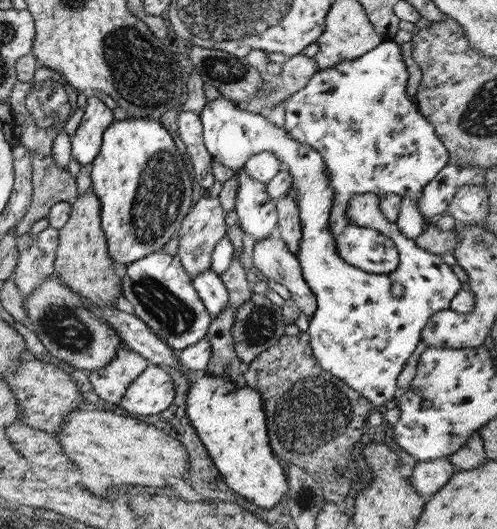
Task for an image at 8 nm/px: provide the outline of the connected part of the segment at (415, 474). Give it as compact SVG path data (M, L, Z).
M441 457L417 463L408 481L421 498L430 498L433 492L445 484L456 472L448 457Z

